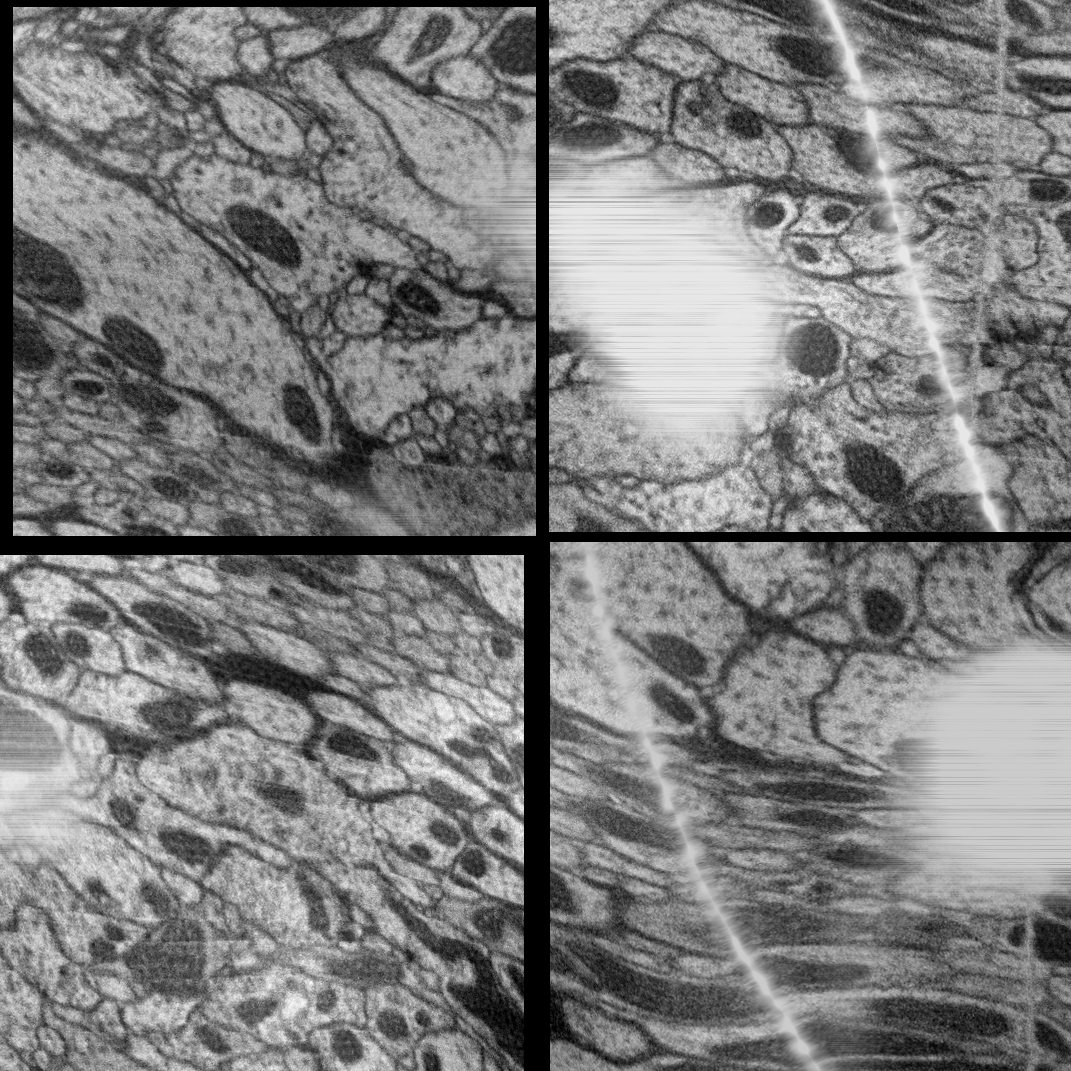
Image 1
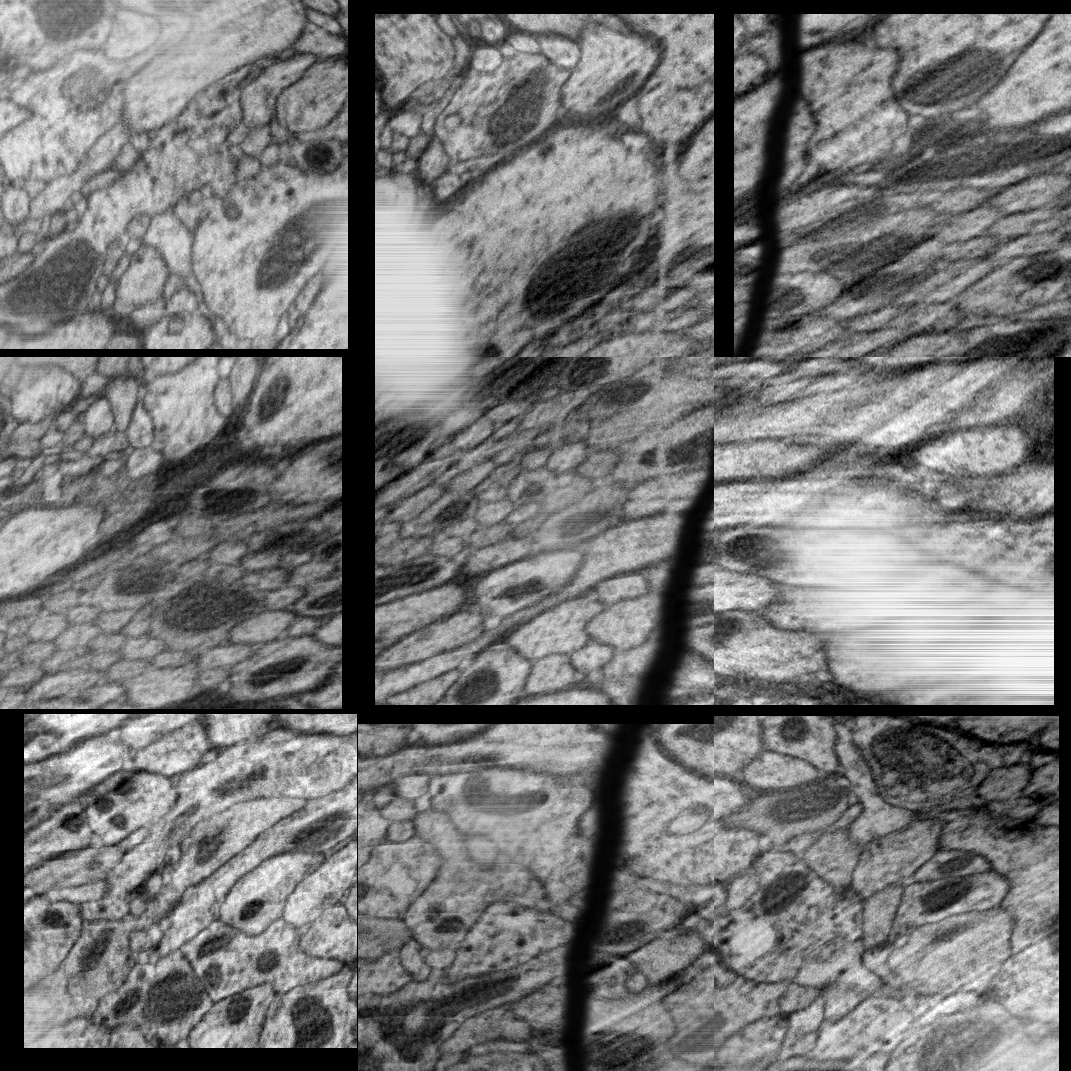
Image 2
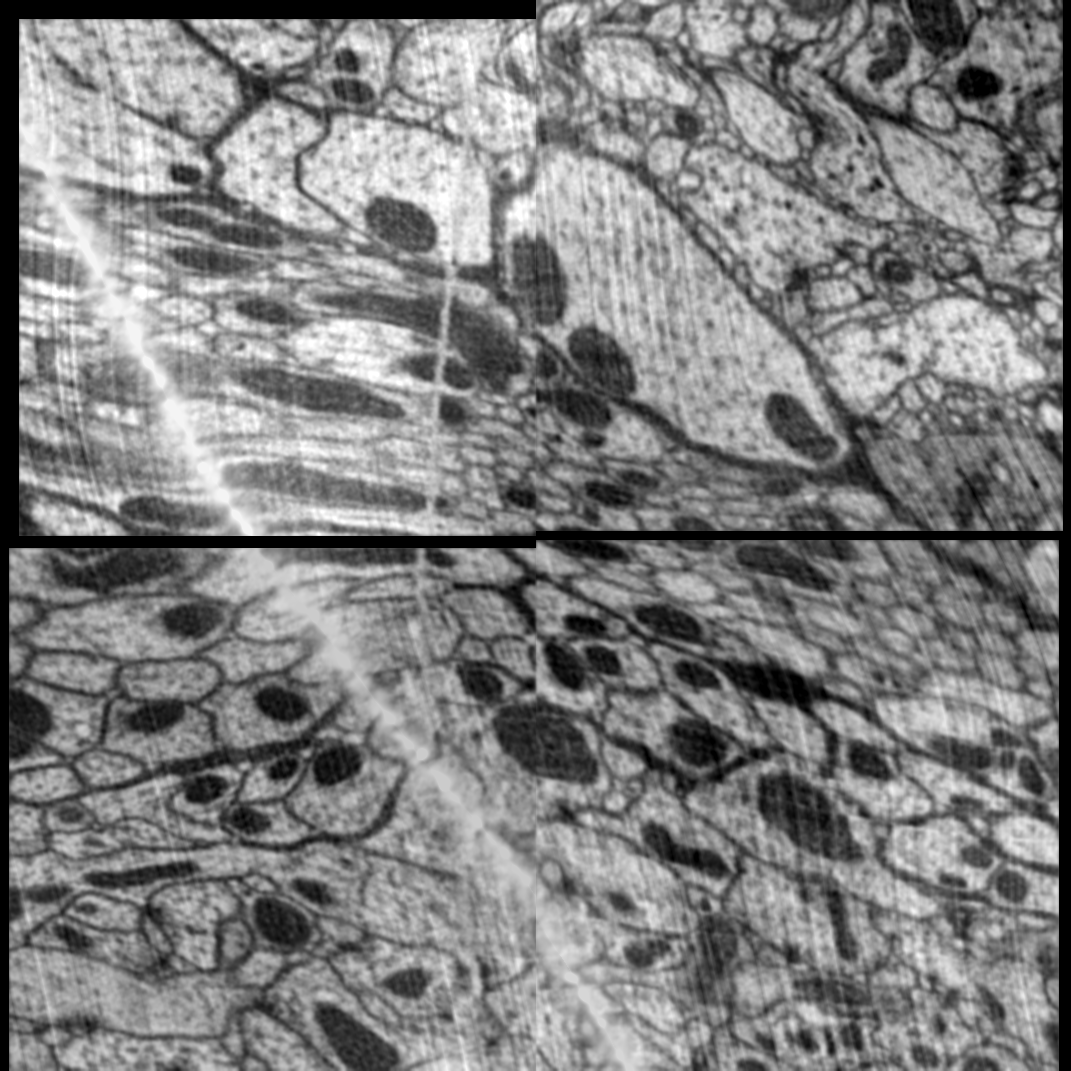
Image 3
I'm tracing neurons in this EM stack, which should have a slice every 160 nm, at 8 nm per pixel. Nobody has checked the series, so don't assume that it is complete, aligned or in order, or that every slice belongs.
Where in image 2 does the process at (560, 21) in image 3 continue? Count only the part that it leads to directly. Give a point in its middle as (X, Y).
(562, 53)

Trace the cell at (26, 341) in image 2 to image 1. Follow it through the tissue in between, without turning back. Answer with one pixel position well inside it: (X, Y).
(416, 295)

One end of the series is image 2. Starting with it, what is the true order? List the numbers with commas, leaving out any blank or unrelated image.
2, 1, 3

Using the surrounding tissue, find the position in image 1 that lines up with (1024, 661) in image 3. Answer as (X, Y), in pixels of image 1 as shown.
(471, 656)

